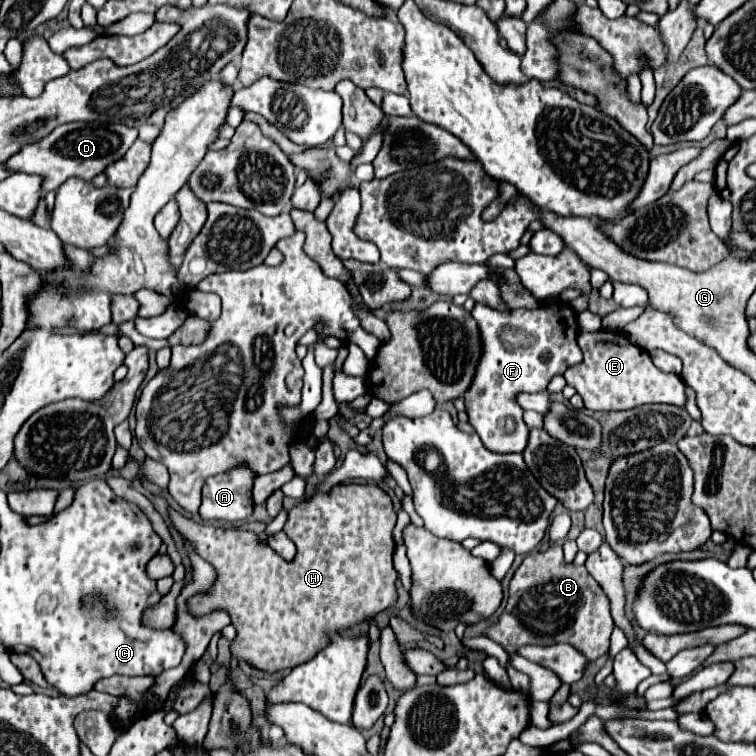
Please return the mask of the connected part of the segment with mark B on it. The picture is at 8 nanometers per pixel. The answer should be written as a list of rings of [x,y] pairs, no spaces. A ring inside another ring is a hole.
[[[554,545],[546,553],[528,555],[516,569],[510,581],[508,603],[500,619],[484,631],[484,637],[502,645],[508,657],[516,655],[524,645],[570,643],[594,661],[608,653],[612,629],[614,619],[610,615],[610,601],[598,581],[590,577],[586,567],[566,563],[562,549]]]

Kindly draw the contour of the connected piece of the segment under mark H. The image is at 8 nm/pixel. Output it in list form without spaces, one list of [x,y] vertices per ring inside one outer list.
[[[342,483],[336,485],[330,495],[314,495],[314,499],[298,503],[294,509],[290,509],[286,535],[298,547],[292,563],[276,555],[268,545],[260,541],[256,533],[196,523],[174,509],[170,509],[170,519],[174,521],[176,529],[182,531],[182,535],[190,543],[194,543],[198,555],[212,563],[218,571],[214,593],[190,599],[192,613],[198,615],[210,613],[210,609],[226,609],[232,617],[232,625],[238,629],[238,637],[232,641],[232,655],[250,661],[256,669],[276,673],[302,665],[326,645],[328,633],[344,631],[358,621],[364,621],[370,615],[376,615],[396,605],[396,571],[392,565],[392,555],[396,547],[392,537],[396,511],[388,493],[384,493],[378,485]]]

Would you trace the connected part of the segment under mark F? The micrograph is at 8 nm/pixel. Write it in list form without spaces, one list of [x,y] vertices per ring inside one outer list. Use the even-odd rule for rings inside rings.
[[[542,301],[540,309],[512,309],[512,311],[496,311],[484,303],[476,303],[472,309],[472,317],[480,325],[482,333],[482,359],[478,363],[474,381],[464,395],[470,425],[476,429],[486,449],[494,453],[522,453],[528,445],[526,423],[522,421],[522,409],[514,405],[514,393],[538,393],[546,391],[546,385],[556,373],[564,373],[570,365],[578,365],[584,357],[576,345],[576,313],[570,305],[546,303]],[[502,327],[514,327],[534,335],[534,341],[528,347],[516,347],[512,351],[500,339]],[[506,419],[514,419],[514,431],[504,429]]]

